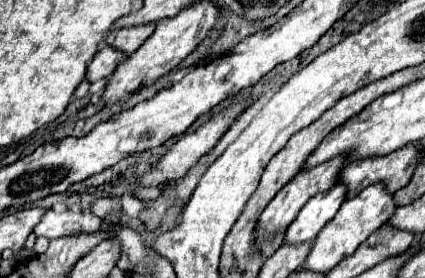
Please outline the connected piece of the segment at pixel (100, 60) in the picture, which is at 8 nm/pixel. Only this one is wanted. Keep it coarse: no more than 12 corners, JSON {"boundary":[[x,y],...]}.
{"boundary":[[102,47],[88,65],[90,83],[106,79],[128,59],[120,49]]}

